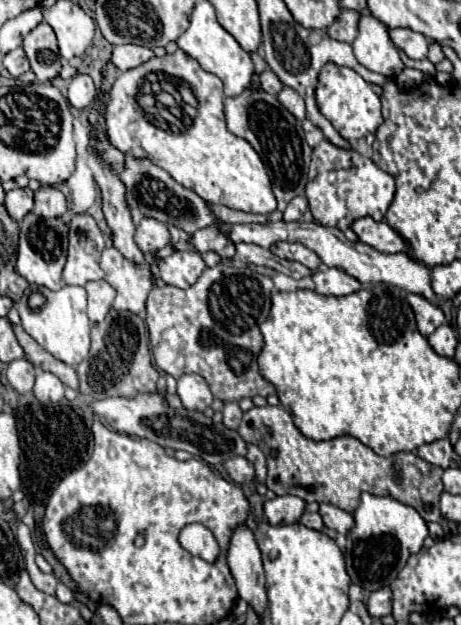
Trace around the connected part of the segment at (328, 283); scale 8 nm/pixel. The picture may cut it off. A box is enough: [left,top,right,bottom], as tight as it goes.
[313,267,361,295]

